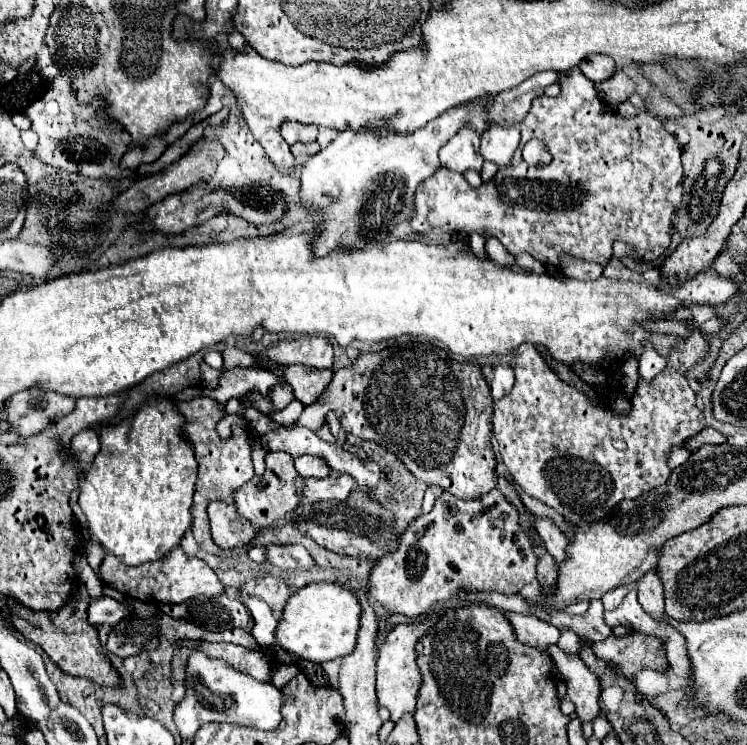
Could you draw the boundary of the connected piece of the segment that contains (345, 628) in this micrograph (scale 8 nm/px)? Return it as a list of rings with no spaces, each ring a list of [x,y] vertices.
[[[306,584],[296,594],[292,594],[282,610],[282,618],[276,626],[276,644],[280,644],[290,654],[310,660],[310,662],[326,662],[334,658],[342,658],[352,652],[356,646],[358,632],[358,614],[360,604],[352,590],[342,588],[340,584]]]

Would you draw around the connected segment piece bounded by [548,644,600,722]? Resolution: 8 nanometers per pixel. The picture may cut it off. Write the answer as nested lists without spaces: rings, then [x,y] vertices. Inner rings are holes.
[[[556,644],[548,646],[548,654],[552,656],[556,670],[566,680],[568,698],[576,704],[576,716],[582,722],[594,720],[600,714],[600,682],[596,680],[596,674],[588,670],[588,666],[580,660],[578,654],[568,654]]]

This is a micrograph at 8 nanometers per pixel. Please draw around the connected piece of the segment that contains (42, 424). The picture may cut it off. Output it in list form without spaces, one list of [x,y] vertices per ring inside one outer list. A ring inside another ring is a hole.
[[[24,390],[4,404],[4,418],[20,436],[32,436],[74,410],[76,398],[44,390]]]

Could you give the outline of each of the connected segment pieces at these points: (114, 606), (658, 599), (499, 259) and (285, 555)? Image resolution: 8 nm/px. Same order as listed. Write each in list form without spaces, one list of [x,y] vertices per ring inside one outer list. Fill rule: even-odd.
[[[100,596],[92,598],[88,606],[88,622],[90,624],[110,624],[116,626],[124,618],[124,602],[116,602],[110,596]]]
[[[648,572],[638,580],[638,602],[656,622],[666,622],[668,614],[664,610],[664,588],[656,572]]]
[[[492,236],[486,238],[486,252],[500,266],[512,266],[514,264],[514,256],[500,242],[496,242],[496,238],[492,238]]]
[[[266,546],[268,548],[268,562],[278,566],[280,570],[292,572],[292,570],[310,570],[312,566],[316,566],[316,562],[312,560],[312,556],[308,554],[308,550],[304,546]]]

